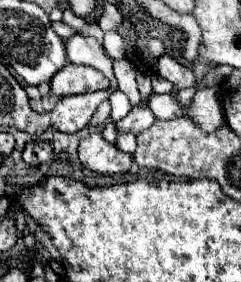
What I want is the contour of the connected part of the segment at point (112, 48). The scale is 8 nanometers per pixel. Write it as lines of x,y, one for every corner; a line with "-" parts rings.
106,31
102,45
104,45
104,49
108,51
108,55
112,59
118,61
118,59
124,57
124,41
122,41
122,37
116,31

